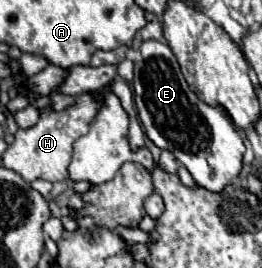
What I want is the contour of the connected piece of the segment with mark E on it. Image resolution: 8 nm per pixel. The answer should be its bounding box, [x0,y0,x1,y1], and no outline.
[133,40,245,192]

